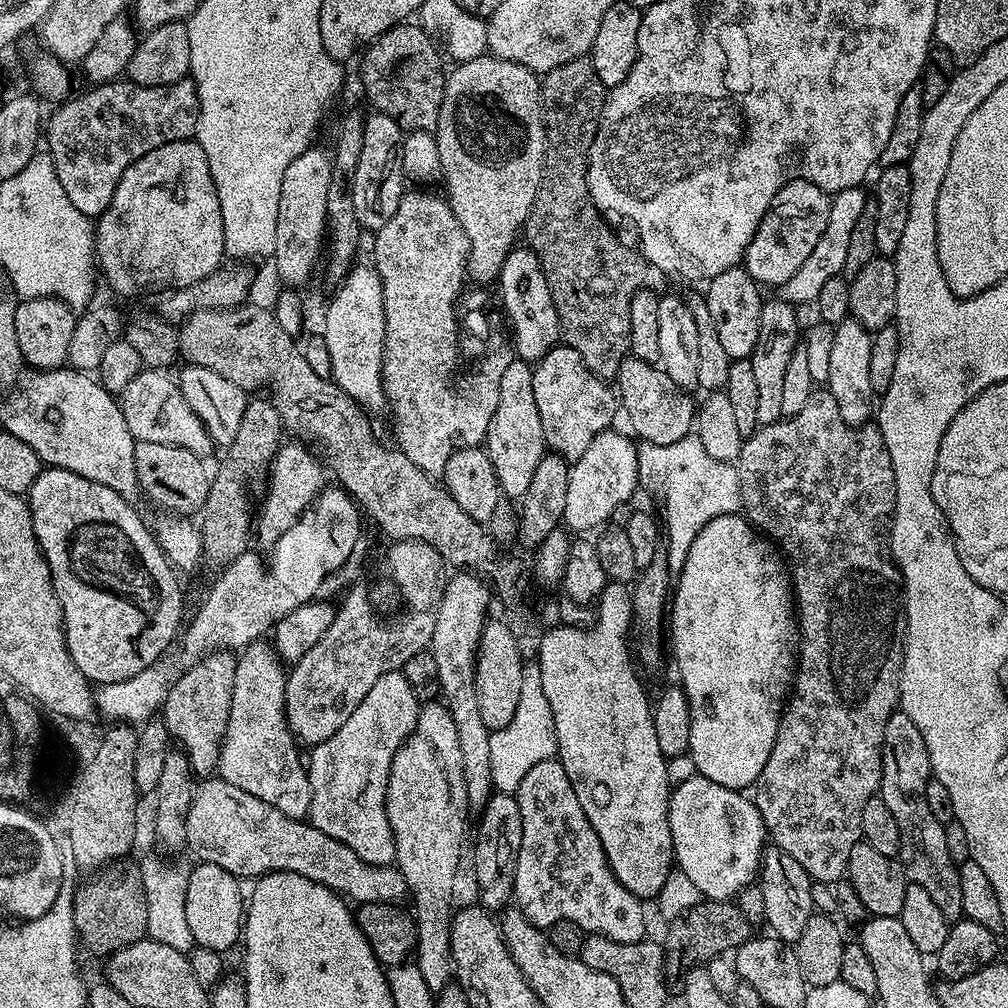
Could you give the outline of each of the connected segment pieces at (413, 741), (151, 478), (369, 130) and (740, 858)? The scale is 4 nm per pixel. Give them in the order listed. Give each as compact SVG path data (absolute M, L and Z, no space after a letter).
M428 702L418 714L414 730L396 751L384 786L384 805L390 830L394 834L395 867L408 883L412 904L416 907L415 966L422 972L430 990L439 994L454 980L452 962L452 891L456 888L456 875L460 872L460 855L464 852L464 835L469 835L468 812L470 805L466 794L466 774L462 774L462 746L458 746L458 729L454 727L452 711L443 702Z
M136 441L134 446L134 470L140 483L141 493L152 504L168 514L199 513L208 496L210 472L204 469L201 457L174 445Z
M373 111L364 121L362 152L358 154L358 166L352 179L352 201L361 229L379 230L394 218L398 202L406 191L406 179L400 161L401 144L406 132L398 122Z
M699 774L671 789L668 821L672 823L674 860L679 871L694 882L701 897L732 900L757 879L766 833L755 803L744 796L743 791L718 786L718 782Z

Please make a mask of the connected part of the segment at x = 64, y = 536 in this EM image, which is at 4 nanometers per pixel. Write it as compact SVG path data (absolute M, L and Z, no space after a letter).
M45 467L38 474L38 478L30 486L26 493L28 509L32 515L32 525L34 526L34 538L50 566L52 575L52 585L56 591L58 602L62 606L64 615L64 637L70 658L78 670L93 685L113 684L114 682L126 682L126 678L134 678L134 674L142 674L152 663L161 656L165 655L173 647L178 633L182 628L181 605L184 602L184 596L180 593L180 584L176 581L178 577L177 569L173 568L171 562L164 557L164 551L157 544L156 538L151 527L144 525L144 520L138 513L132 509L133 505L122 499L110 486L102 486L98 482L90 482L90 478L82 478L82 474L74 474L65 468Z

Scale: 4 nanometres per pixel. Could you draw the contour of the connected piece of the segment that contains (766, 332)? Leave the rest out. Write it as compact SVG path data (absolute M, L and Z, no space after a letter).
M783 298L764 300L762 318L758 321L758 342L750 357L754 366L754 378L758 381L758 425L773 424L782 417L782 381L786 365L802 336L796 312L797 309Z

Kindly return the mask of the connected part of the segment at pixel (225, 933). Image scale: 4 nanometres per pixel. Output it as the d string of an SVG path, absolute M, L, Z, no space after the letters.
M205 864L195 865L188 873L186 886L185 910L187 925L195 943L202 948L209 948L221 954L227 953L227 948L237 947L242 936L244 918L246 915L246 896L240 893L241 881L231 876L222 866Z

